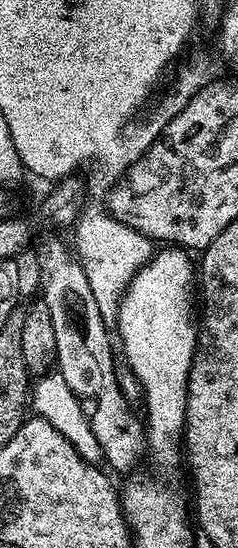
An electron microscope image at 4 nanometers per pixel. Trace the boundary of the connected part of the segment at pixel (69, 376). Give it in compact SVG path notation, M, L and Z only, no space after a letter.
M46 238L38 246L38 266L42 269L40 298L48 312L52 312L52 328L56 332L56 370L64 376L64 384L68 384L78 403L89 408L88 421L102 449L105 465L115 475L126 474L142 457L147 457L144 422L126 403L129 401L122 392L120 374L114 371L116 350L110 347L112 336L106 332L108 324L100 316L100 306L96 304L96 296L92 296L92 284L82 263L67 243L66 246L58 238Z

